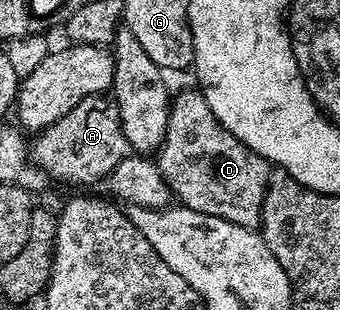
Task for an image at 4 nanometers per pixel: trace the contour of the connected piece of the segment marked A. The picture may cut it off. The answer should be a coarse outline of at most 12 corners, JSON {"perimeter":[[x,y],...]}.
{"perimeter":[[112,96],[31,141],[54,182],[93,185],[131,150]]}

